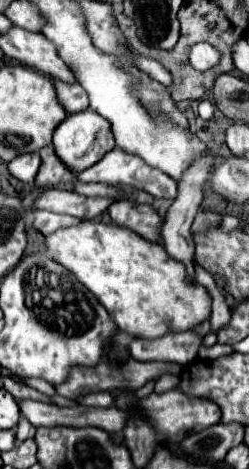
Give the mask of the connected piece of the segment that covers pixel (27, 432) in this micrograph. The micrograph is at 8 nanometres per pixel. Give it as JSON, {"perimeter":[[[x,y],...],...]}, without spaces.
{"perimeter":[[[20,418],[20,422],[18,422],[16,428],[18,428],[16,430],[16,442],[18,444],[24,442],[24,440],[28,440],[28,438],[34,438],[34,434],[36,434],[36,428],[30,426],[28,422],[24,422],[24,418]]]}

